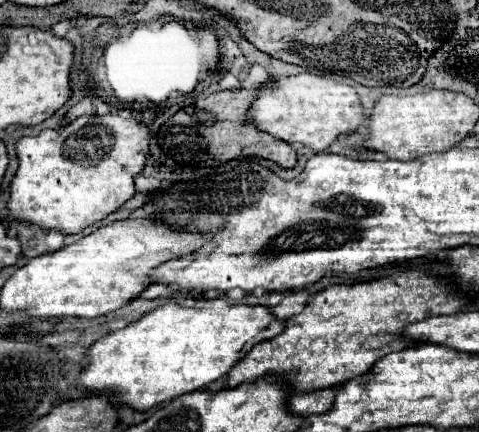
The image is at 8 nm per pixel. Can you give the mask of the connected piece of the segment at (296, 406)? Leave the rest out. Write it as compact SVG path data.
M325 388L325 390L317 390L317 392L309 392L309 394L293 394L287 400L287 410L297 416L327 412L333 402L331 392L333 392L331 388Z

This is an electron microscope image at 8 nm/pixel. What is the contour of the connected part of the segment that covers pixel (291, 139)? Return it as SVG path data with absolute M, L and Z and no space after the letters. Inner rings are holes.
M303 72L295 76L277 76L277 80L273 78L267 82L251 104L247 122L253 122L255 128L289 144L303 144L315 152L323 152L339 134L357 130L365 122L365 112L353 86Z

